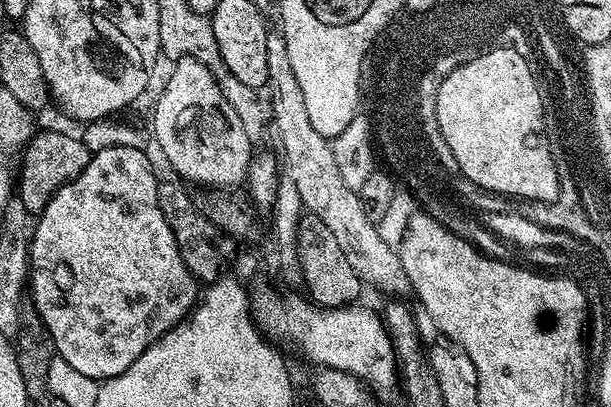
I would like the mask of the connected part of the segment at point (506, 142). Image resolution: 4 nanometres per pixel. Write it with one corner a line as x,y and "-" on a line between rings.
492,52
484,56
484,60
470,62
468,68
450,73
440,83
436,91
436,112
438,129
450,146
450,154
454,154
460,174
476,188
500,188
502,194
522,194
523,196
556,196
556,175
552,173
552,160
548,160
548,148
544,148
544,140
540,140
540,100
536,100
536,88
532,88
532,76
528,76
528,68
524,68
520,56
513,52

